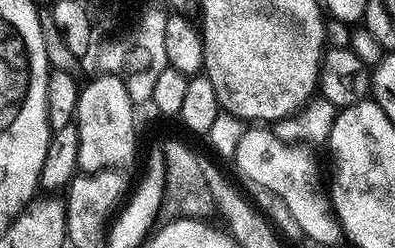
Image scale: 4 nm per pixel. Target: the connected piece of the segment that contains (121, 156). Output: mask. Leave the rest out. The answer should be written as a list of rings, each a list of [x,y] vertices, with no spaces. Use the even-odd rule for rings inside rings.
[[[114,73],[102,74],[92,83],[82,84],[75,110],[79,130],[78,170],[83,173],[122,168],[122,163],[129,162],[135,155],[136,108],[123,80]]]

